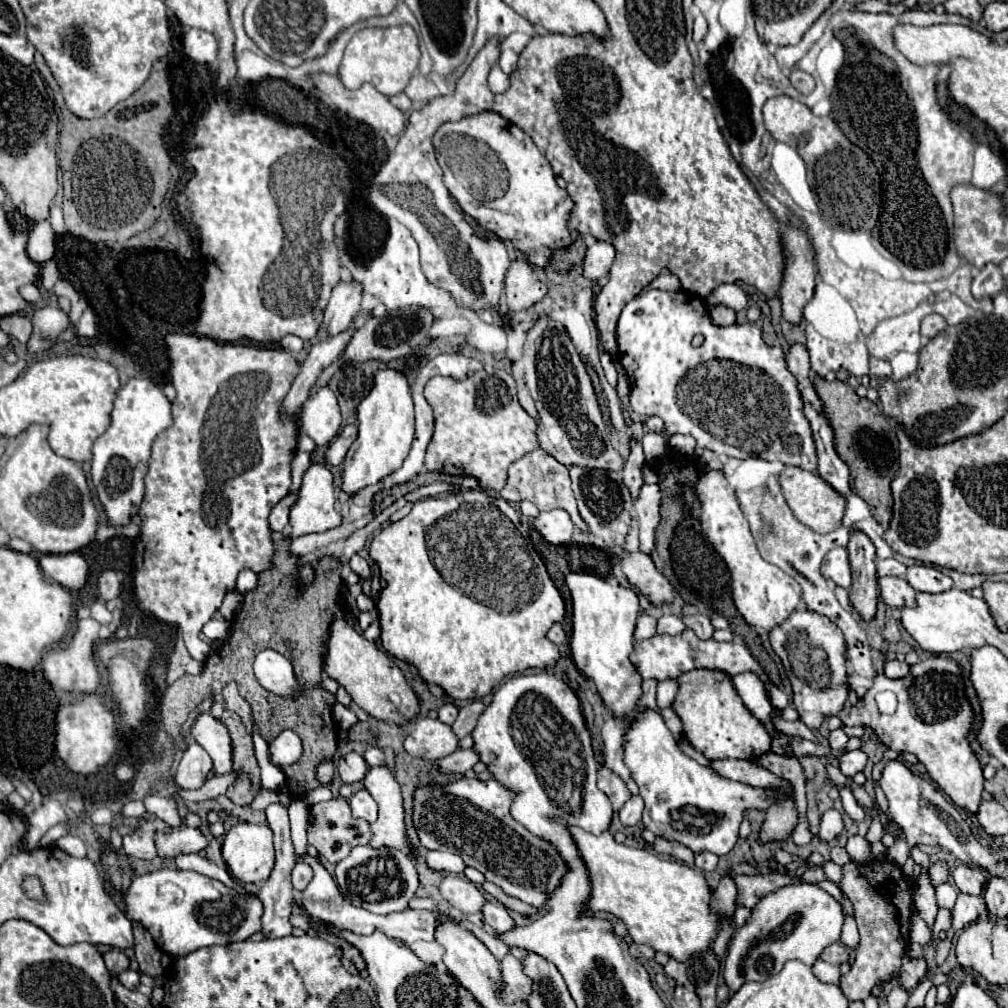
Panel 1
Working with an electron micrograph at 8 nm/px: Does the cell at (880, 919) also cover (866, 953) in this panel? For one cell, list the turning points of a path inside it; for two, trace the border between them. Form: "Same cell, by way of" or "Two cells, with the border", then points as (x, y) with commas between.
Same cell, by way of (865, 933)

